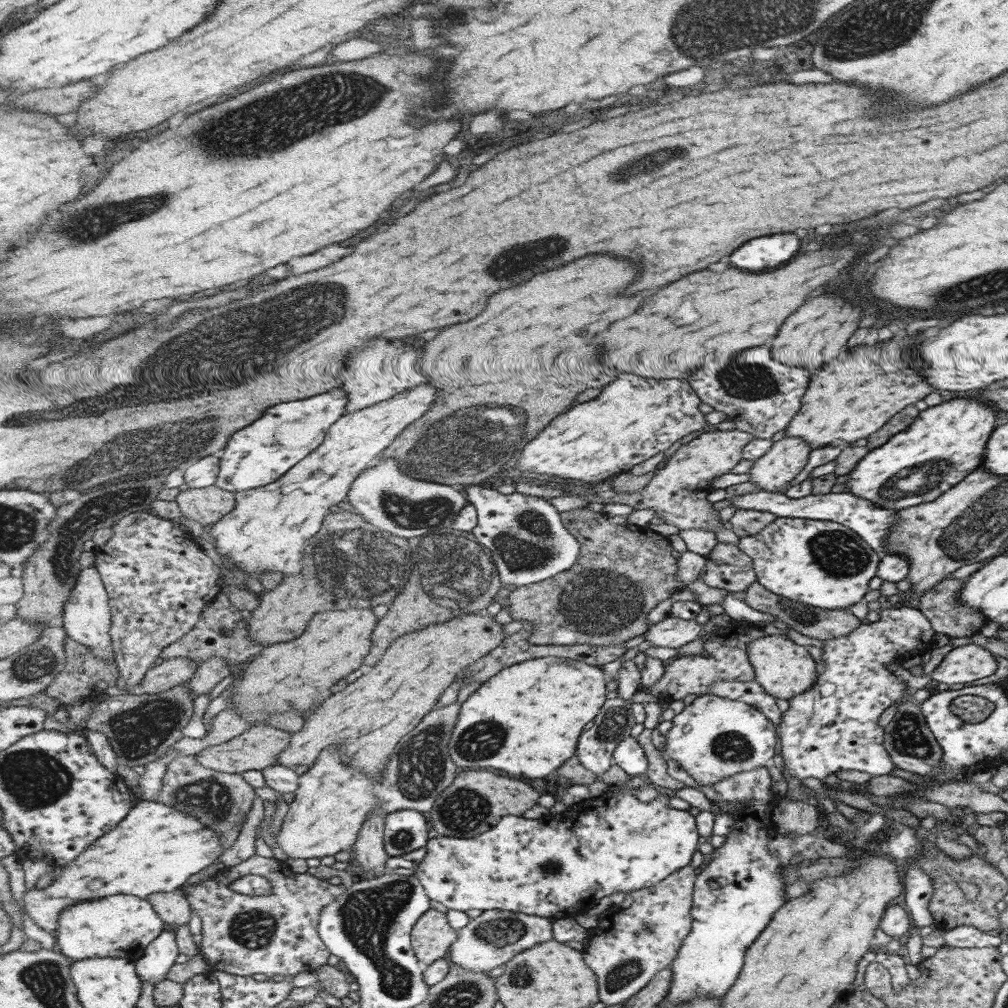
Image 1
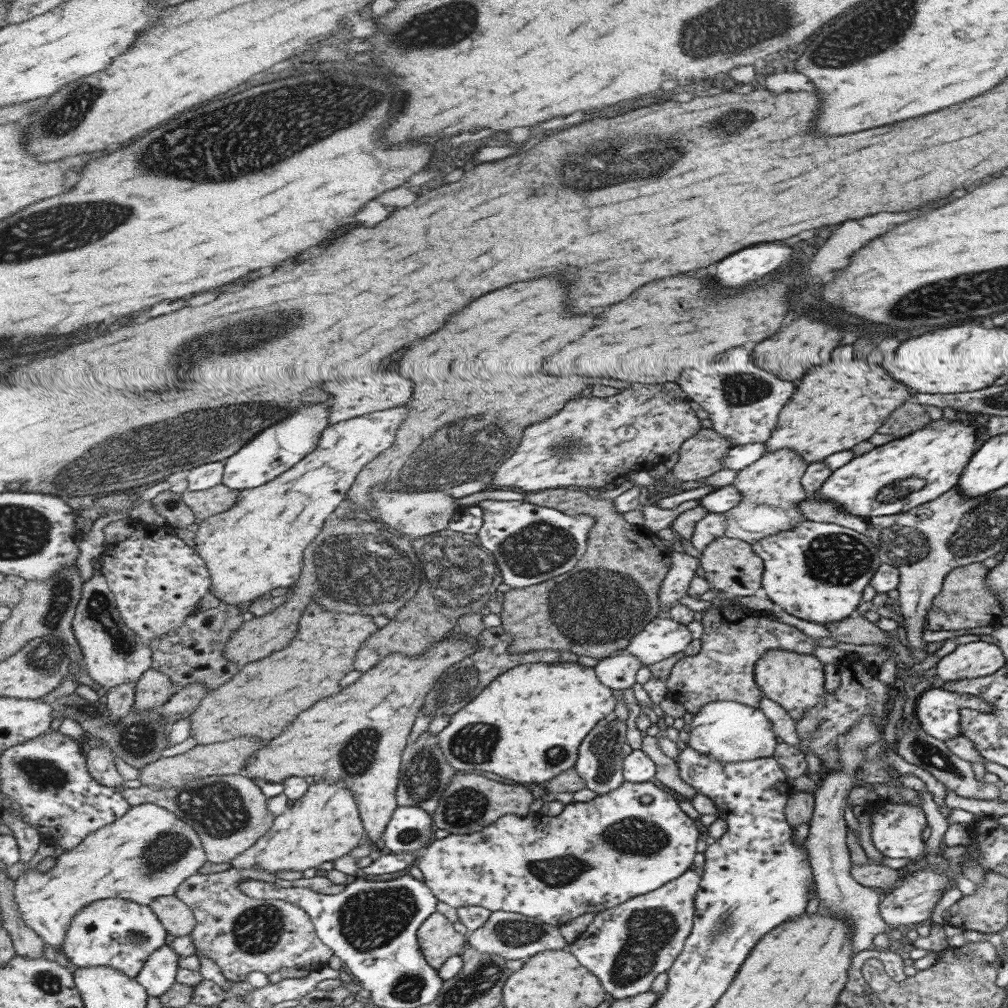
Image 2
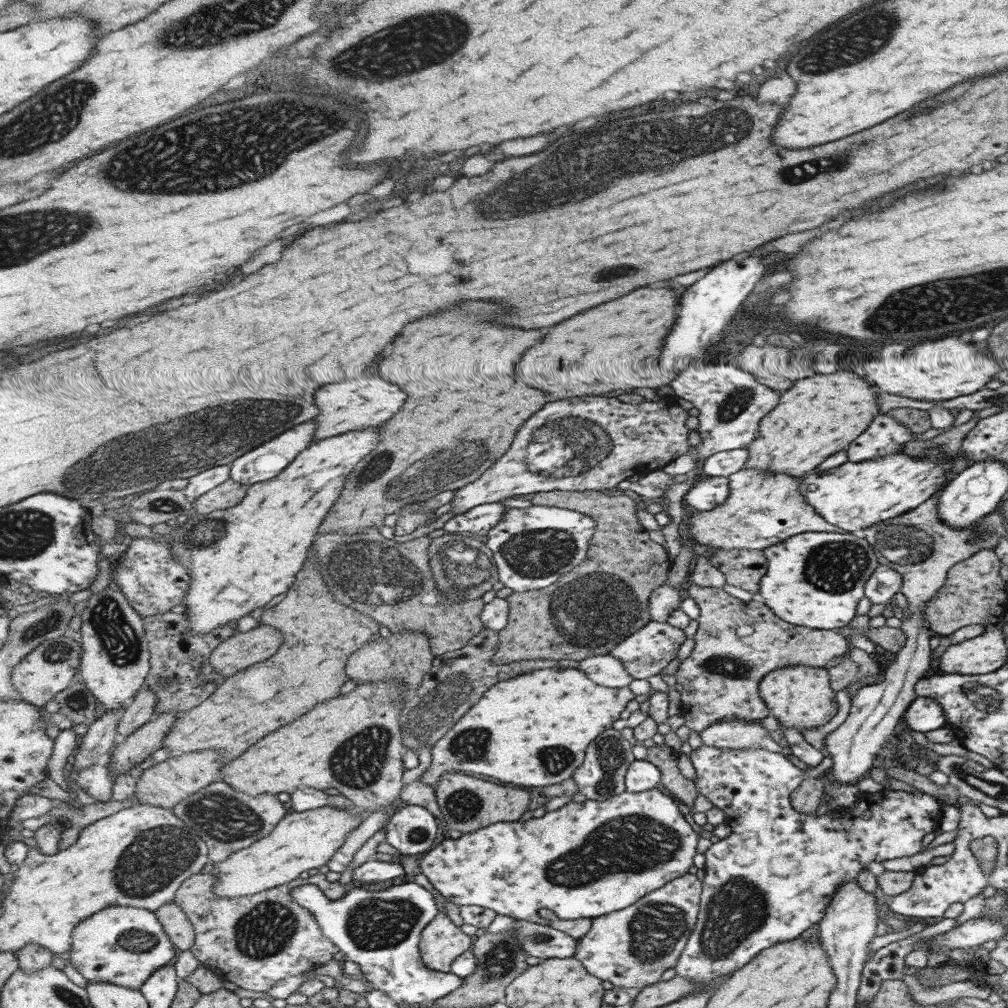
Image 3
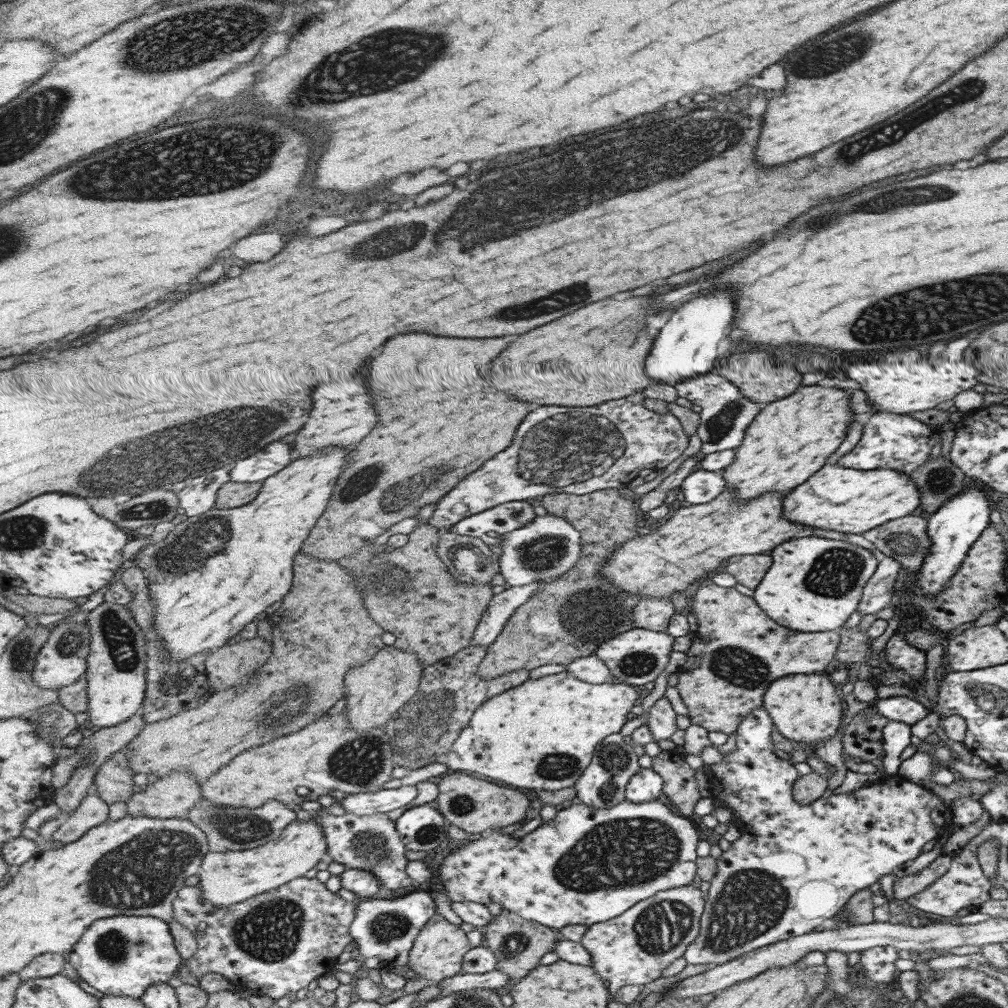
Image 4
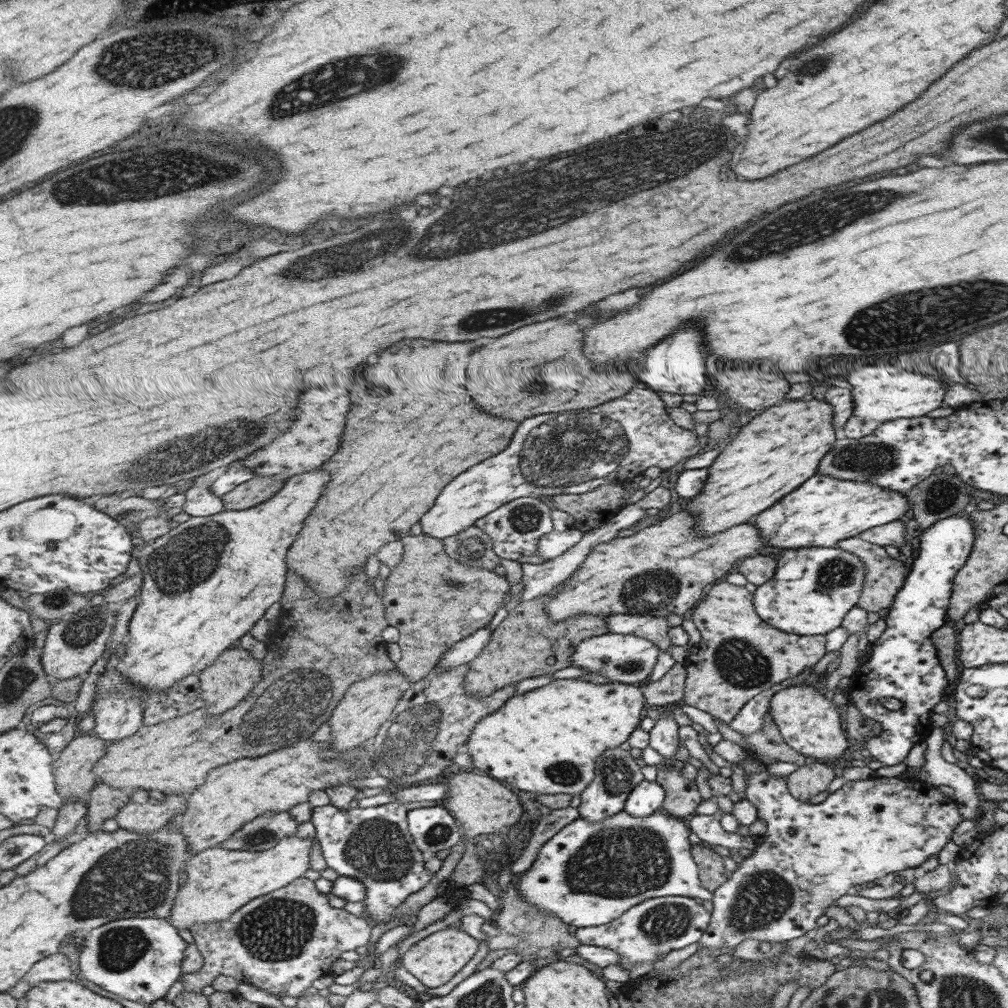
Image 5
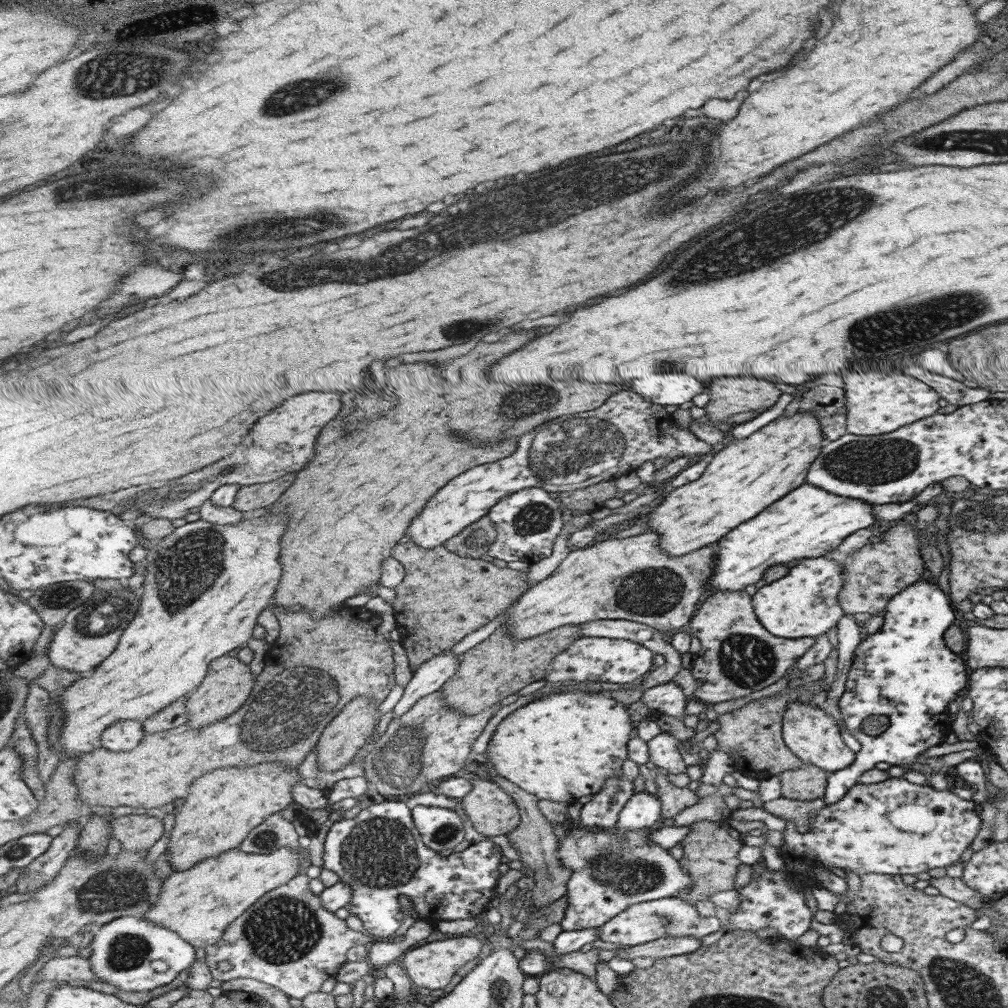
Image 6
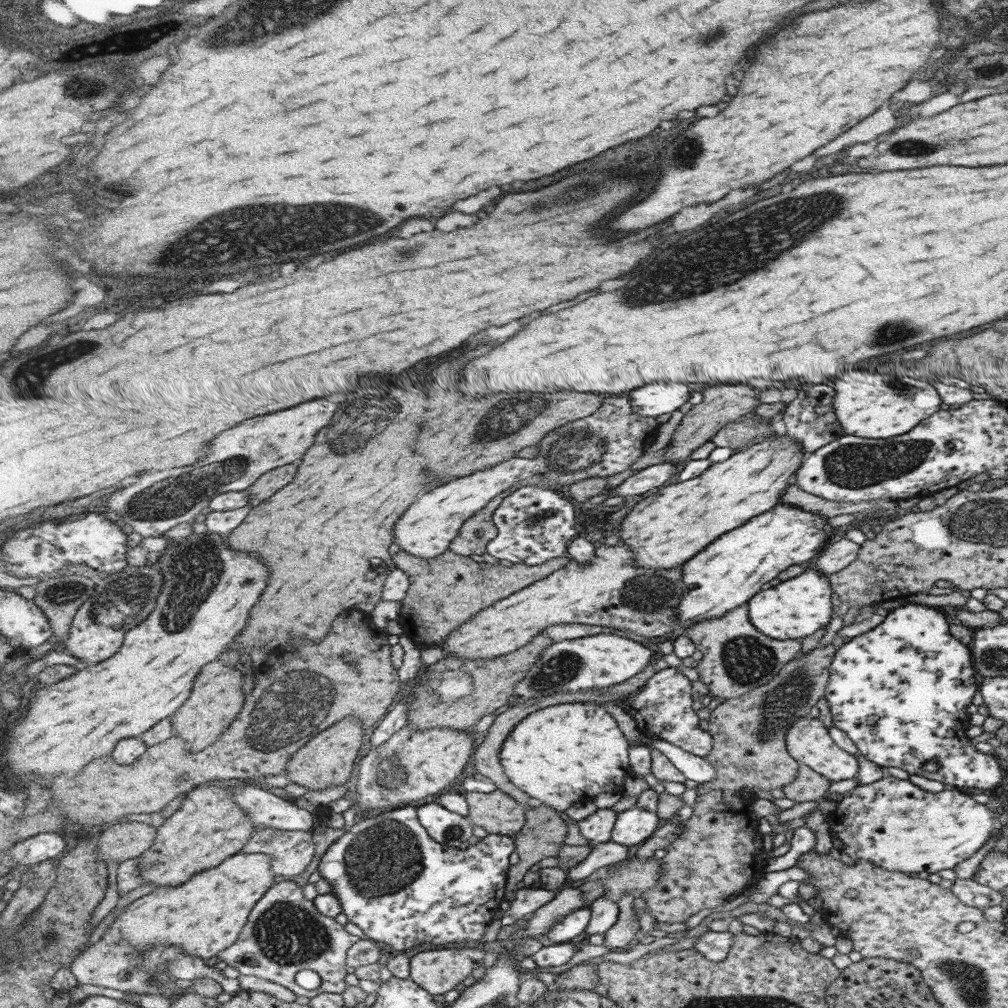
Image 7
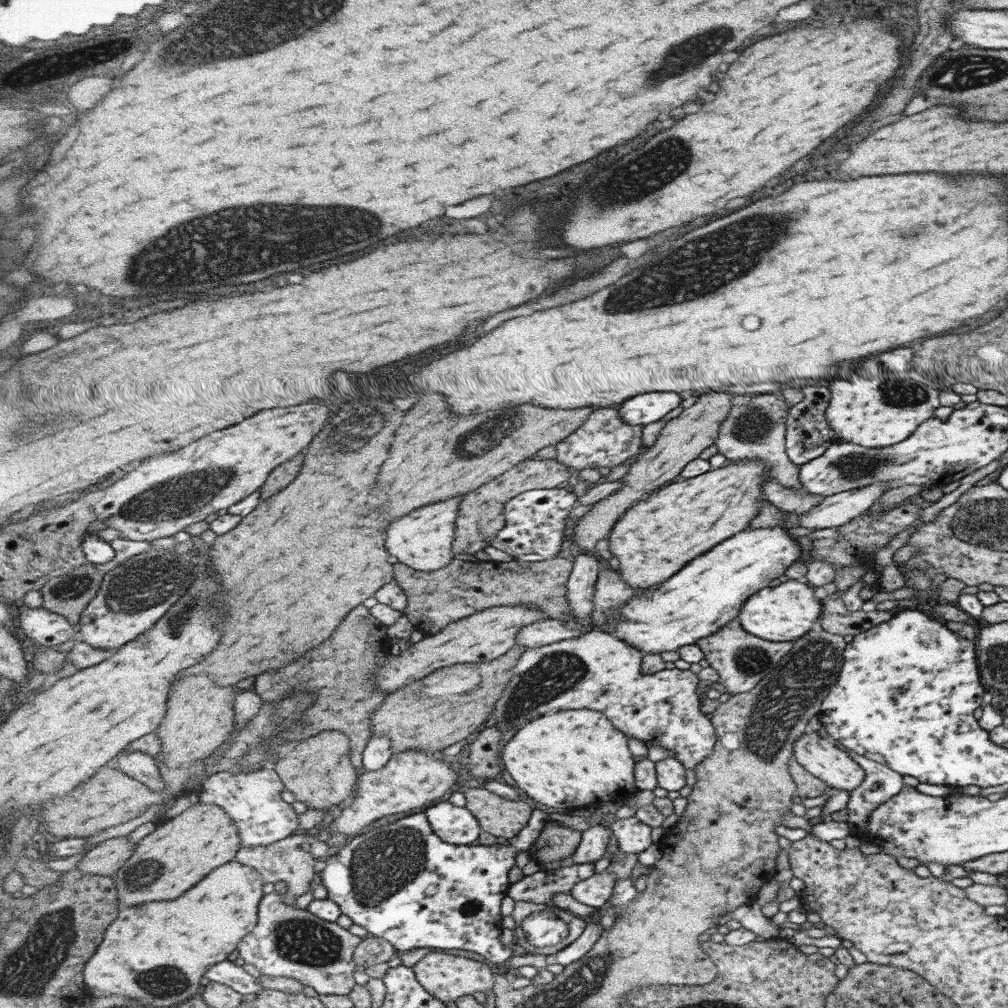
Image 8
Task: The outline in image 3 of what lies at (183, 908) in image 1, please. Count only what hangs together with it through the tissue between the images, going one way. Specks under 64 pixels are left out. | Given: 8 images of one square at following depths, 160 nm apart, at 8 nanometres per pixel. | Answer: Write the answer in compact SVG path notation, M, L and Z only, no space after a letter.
M176 901L170 902L161 909L157 909L156 914L159 916L160 921L164 923L166 933L177 948L181 951L192 948L196 941L194 924Z

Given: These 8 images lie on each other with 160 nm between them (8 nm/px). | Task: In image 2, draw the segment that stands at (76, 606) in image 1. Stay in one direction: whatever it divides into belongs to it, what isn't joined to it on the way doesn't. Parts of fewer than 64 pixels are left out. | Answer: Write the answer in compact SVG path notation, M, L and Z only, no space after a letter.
M94 573L84 583L72 626L77 644L84 654L85 669L95 682L108 691L117 685L133 681L137 683L146 670L154 668L150 642L129 629L121 616L115 593L111 590L105 575Z

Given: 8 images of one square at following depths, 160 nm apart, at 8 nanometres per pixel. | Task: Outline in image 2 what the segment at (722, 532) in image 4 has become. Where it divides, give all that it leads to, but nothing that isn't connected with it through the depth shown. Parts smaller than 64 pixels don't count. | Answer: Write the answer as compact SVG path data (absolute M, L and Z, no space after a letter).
M779 449L763 453L755 462L742 468L733 485L741 491L741 504L724 512L725 538L741 539L751 544L760 538L772 537L785 530L793 530L799 522L807 522L801 515L800 502L809 494L801 483L806 464L793 449Z

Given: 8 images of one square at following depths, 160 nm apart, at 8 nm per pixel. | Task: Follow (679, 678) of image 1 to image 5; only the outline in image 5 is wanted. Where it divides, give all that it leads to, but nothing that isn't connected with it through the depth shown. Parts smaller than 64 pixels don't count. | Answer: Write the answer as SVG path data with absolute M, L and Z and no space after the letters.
M725 580L706 594L691 617L702 638L698 642L698 654L692 656L692 662L687 664L688 677L683 702L708 712L717 720L730 726L745 704L756 694L771 688L797 674L806 668L817 669L820 658L825 654L825 636L800 636L787 634L776 627L765 624L756 613L752 594L743 586L729 584Z

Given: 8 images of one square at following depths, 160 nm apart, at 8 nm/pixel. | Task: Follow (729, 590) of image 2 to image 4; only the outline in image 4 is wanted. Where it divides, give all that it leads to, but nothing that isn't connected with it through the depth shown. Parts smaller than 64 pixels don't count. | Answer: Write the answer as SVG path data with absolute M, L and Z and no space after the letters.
M766 553L745 555L729 558L724 572L733 575L741 586L753 590L771 564L772 559Z

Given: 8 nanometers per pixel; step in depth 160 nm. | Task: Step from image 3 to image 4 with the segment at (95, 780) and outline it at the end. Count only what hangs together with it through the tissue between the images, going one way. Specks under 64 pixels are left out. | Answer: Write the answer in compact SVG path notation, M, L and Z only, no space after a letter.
M95 786L81 801L80 808L65 818L59 830L49 841L60 842L62 846L79 840L89 830L109 818L109 803L105 802Z

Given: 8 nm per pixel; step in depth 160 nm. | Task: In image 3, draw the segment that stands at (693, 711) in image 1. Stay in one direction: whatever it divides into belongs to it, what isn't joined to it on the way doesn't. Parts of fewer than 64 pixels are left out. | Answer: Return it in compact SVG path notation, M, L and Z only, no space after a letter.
M727 719L717 721L702 730L699 735L702 744L717 748L736 748L737 750L753 750L762 748L773 753L780 753L782 747L771 740L770 734L761 726L743 719Z

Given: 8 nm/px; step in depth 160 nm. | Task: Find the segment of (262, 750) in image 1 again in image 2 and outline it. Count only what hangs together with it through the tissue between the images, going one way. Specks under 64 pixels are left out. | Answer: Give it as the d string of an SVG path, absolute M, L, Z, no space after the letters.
M241 737L230 741L218 742L208 745L197 744L186 753L163 757L153 764L144 766L139 770L141 785L156 789L181 788L187 786L193 780L204 780L203 778L213 775L245 774L249 757L252 757L260 748L268 746L269 741L257 737Z

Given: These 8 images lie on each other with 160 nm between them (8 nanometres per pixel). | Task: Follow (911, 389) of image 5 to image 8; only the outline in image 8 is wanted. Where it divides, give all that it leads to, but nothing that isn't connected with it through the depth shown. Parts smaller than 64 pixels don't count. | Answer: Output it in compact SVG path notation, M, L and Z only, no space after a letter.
M855 376L855 378L849 378L849 382L847 382L847 380L835 380L835 382L829 383L830 397L828 400L827 408L824 412L829 428L834 432L835 438L837 438L837 440L841 442L850 442L853 444L866 446L867 448L878 449L884 446L891 446L894 445L896 442L905 440L905 438L907 438L909 434L911 434L916 429L916 426L918 424L921 424L921 422L927 420L928 418L931 418L933 416L933 410L940 406L938 401L938 391L914 379L891 379L889 381L889 379L886 379L885 377L871 377L871 380L865 380L865 378L859 378L859 376Z

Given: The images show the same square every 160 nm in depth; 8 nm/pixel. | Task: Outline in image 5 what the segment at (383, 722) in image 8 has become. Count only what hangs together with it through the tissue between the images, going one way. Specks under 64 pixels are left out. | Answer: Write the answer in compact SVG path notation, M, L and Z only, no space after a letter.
M551 594L522 601L510 610L502 623L492 632L491 642L482 653L470 662L465 688L473 695L488 697L525 678L553 674L572 665L572 656L578 646L587 639L603 636L607 630L607 615L582 614L553 622L547 603Z

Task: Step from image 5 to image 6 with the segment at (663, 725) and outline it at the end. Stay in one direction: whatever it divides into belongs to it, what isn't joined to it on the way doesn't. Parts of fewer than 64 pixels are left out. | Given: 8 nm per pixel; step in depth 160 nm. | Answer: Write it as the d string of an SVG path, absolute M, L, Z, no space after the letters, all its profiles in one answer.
M661 732L648 742L650 760L661 769L671 774L686 774L687 764L683 762L681 750L677 746L677 738L669 732Z

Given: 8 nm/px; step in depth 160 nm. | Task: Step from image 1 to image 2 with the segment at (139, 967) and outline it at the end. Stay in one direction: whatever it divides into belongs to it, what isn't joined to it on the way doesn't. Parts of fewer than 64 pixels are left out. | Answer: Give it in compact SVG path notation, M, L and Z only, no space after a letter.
M163 945L149 957L147 965L136 979L148 991L149 997L161 998L175 986L180 956L168 945Z

